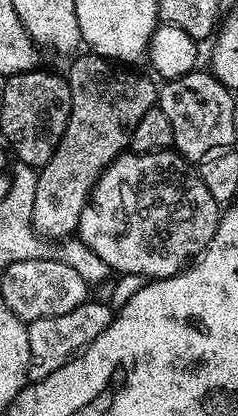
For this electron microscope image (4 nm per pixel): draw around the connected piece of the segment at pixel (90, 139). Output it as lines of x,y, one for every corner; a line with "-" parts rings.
95,54
87,55
77,55
77,60
69,66
68,72
66,71
72,95
70,118
50,162
46,162
43,168
39,169
36,179
32,226
38,235
49,242
63,241
79,229
80,215
88,204
92,188
98,182
98,178
108,169
110,162
117,160
120,153
131,145
134,126
138,126
142,114
146,114
146,110
155,108
158,104
158,84
151,75
148,77
140,72
132,72
136,70
129,70
119,63

